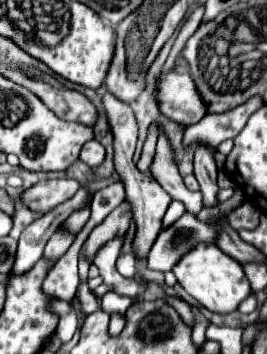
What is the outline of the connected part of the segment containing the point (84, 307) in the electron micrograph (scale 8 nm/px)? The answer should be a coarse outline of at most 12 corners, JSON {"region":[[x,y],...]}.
{"region":[[87,281],[79,284],[76,296],[81,310],[89,315],[98,310]]}

